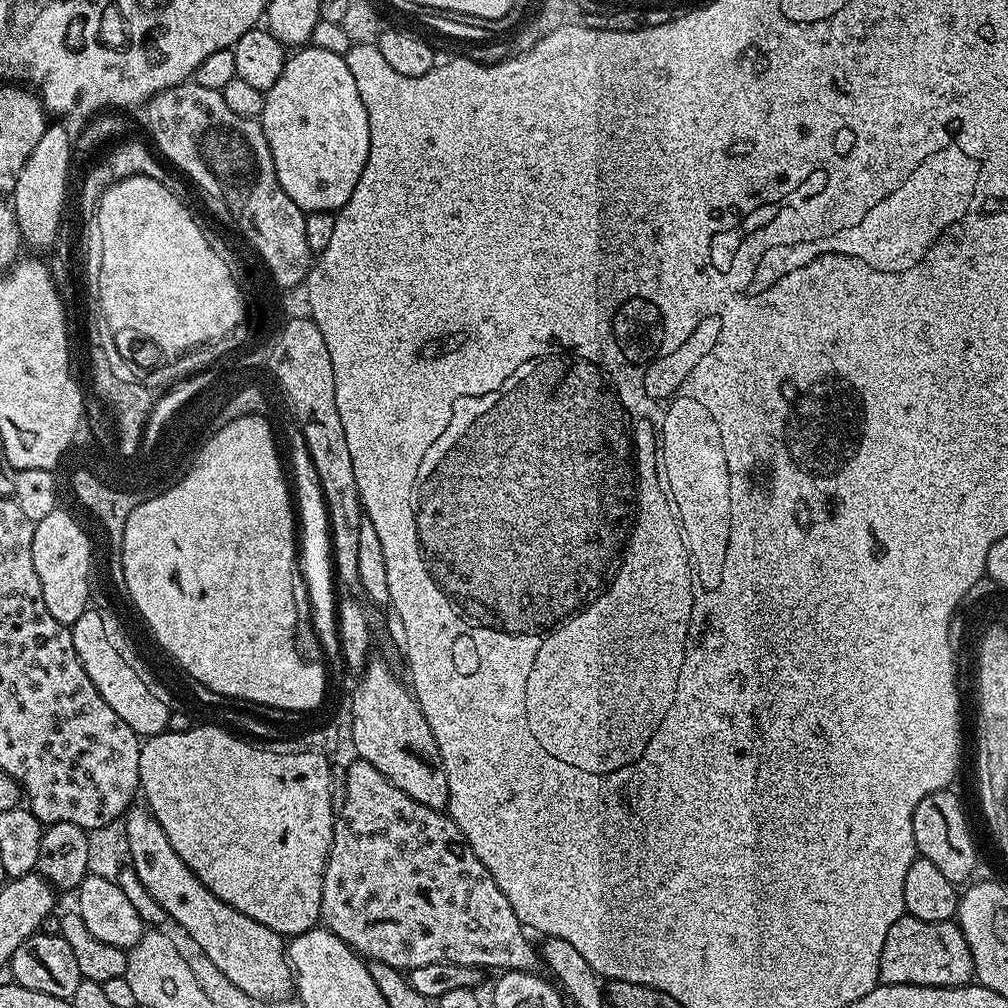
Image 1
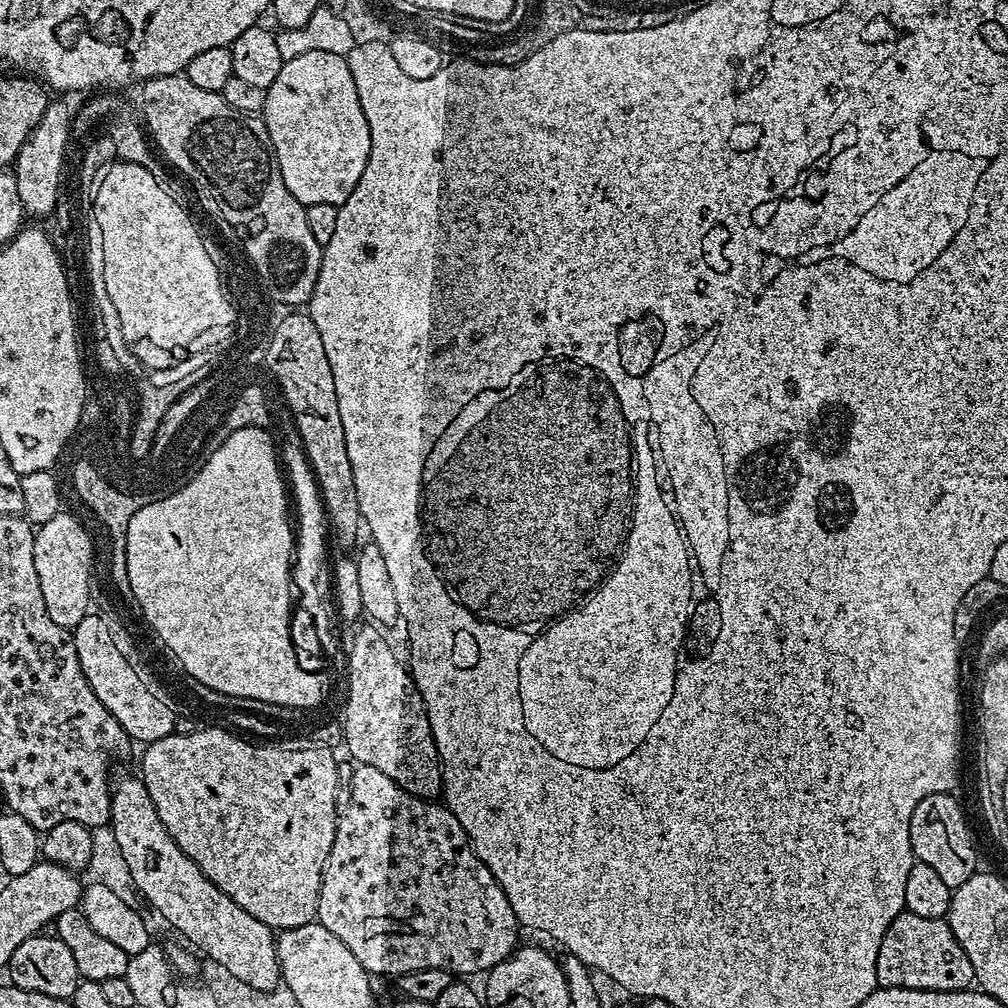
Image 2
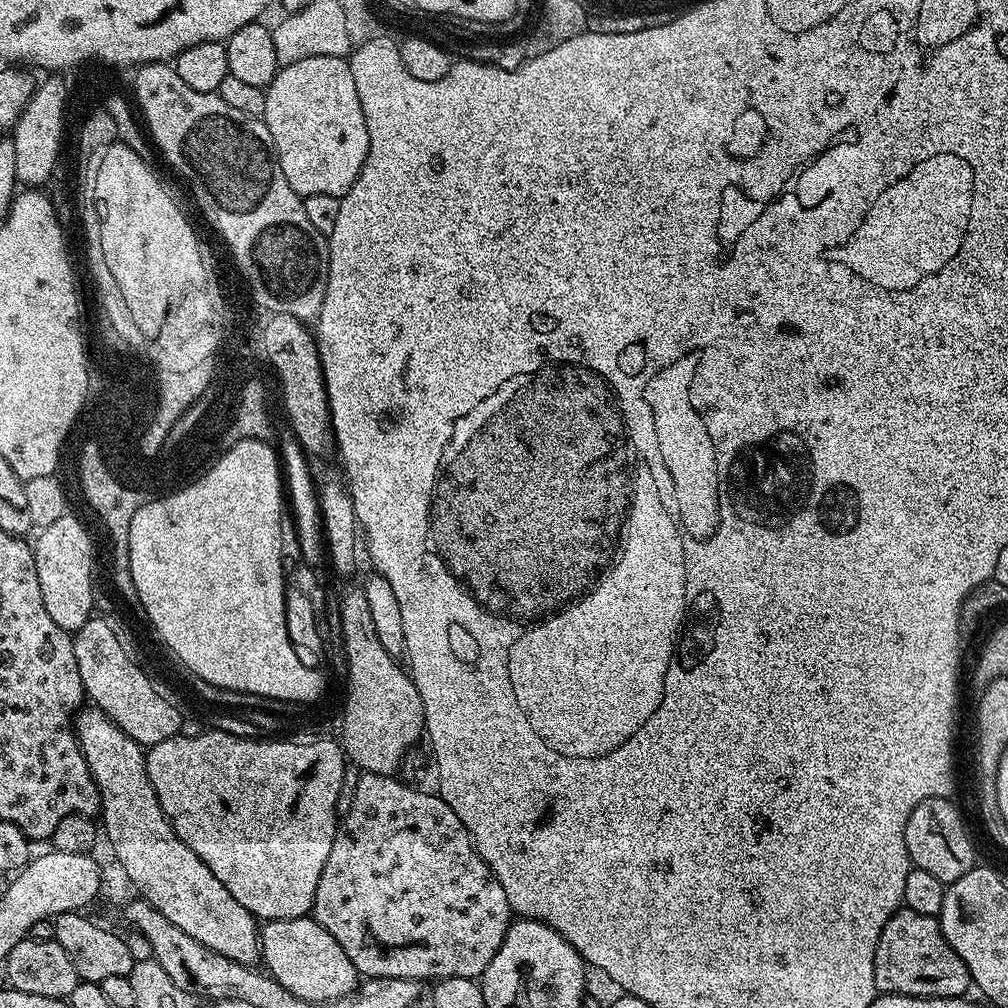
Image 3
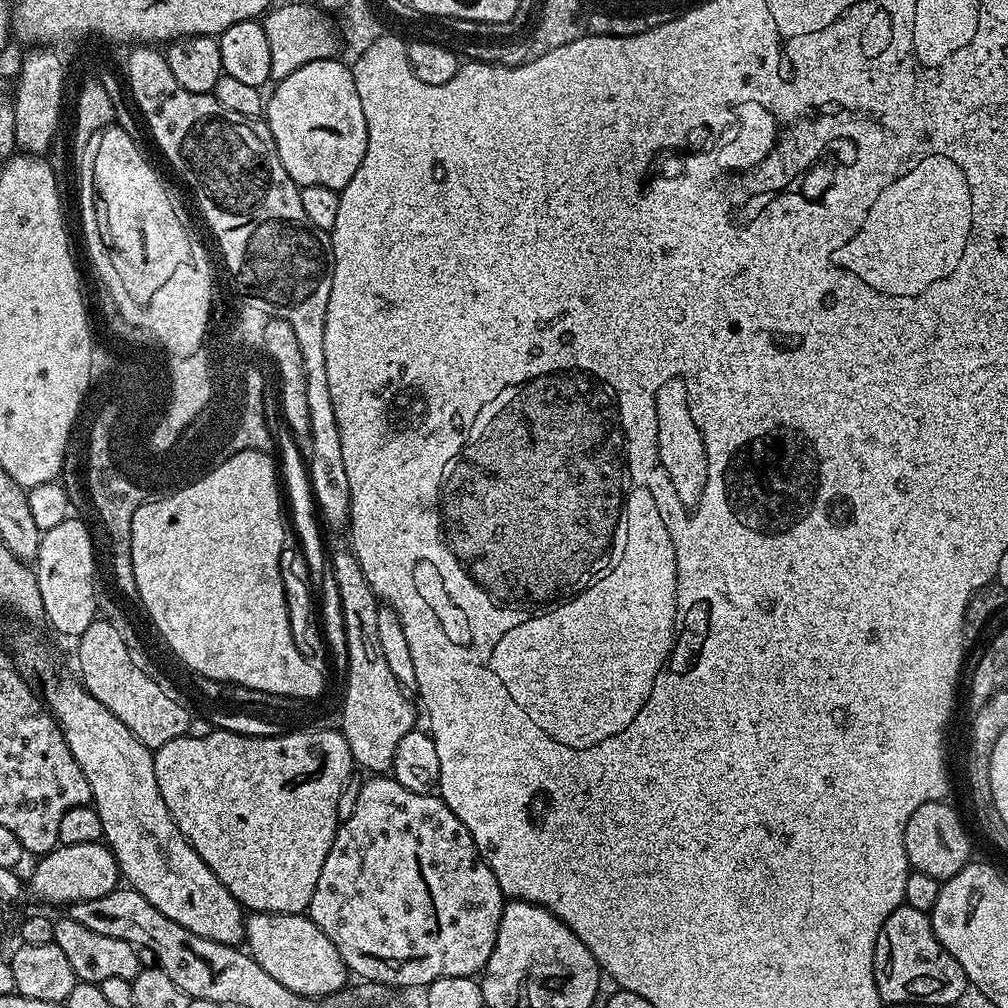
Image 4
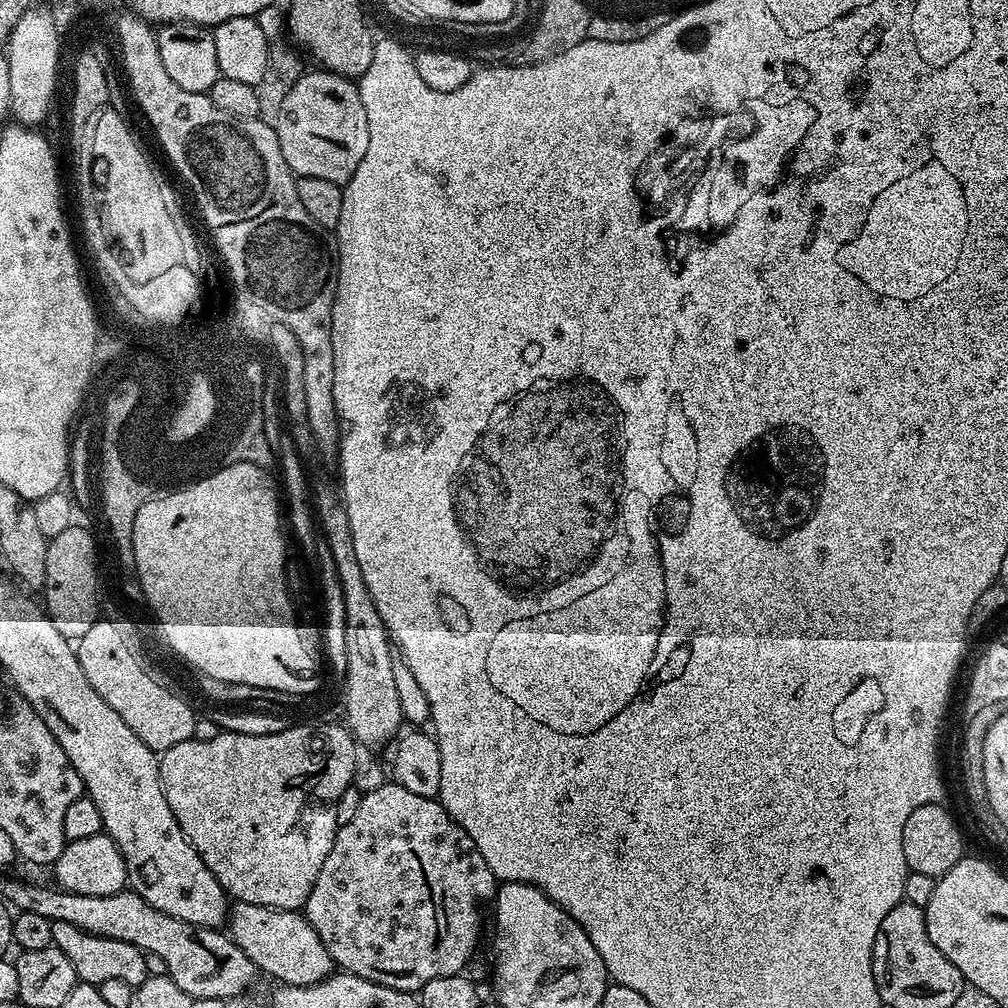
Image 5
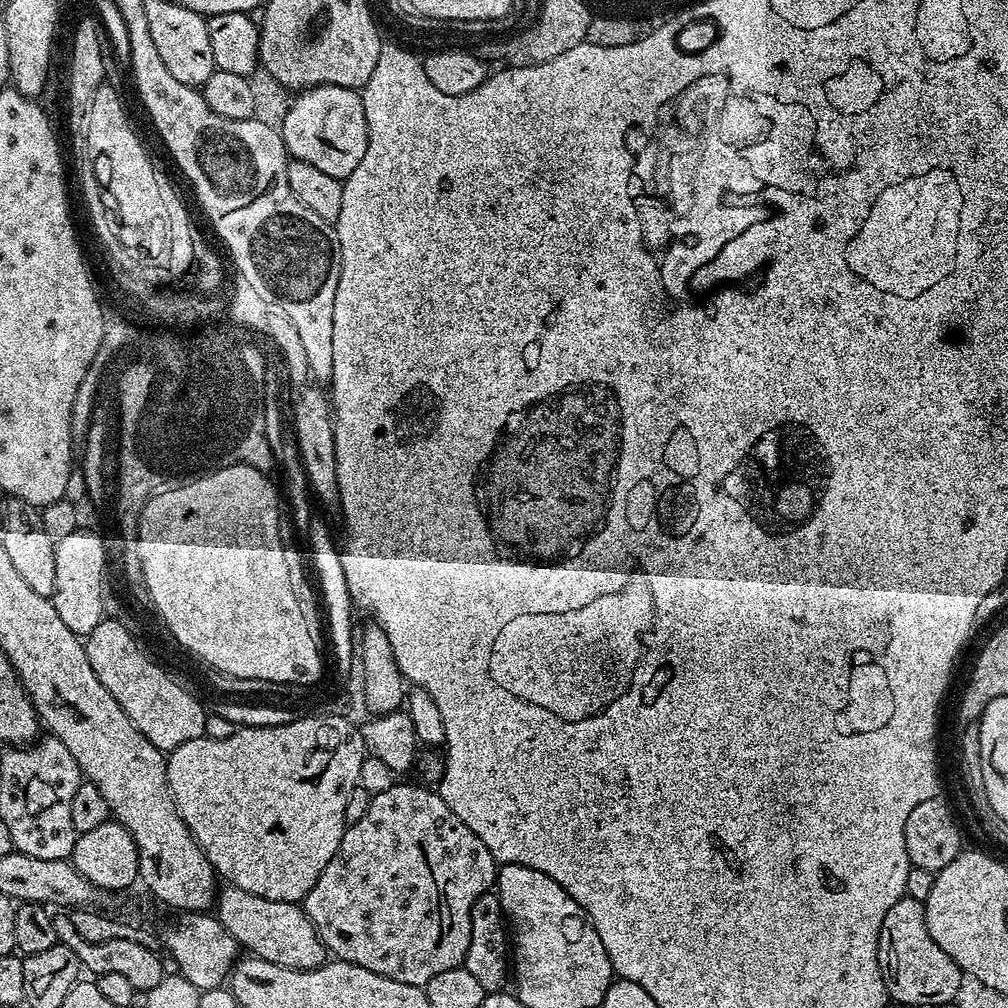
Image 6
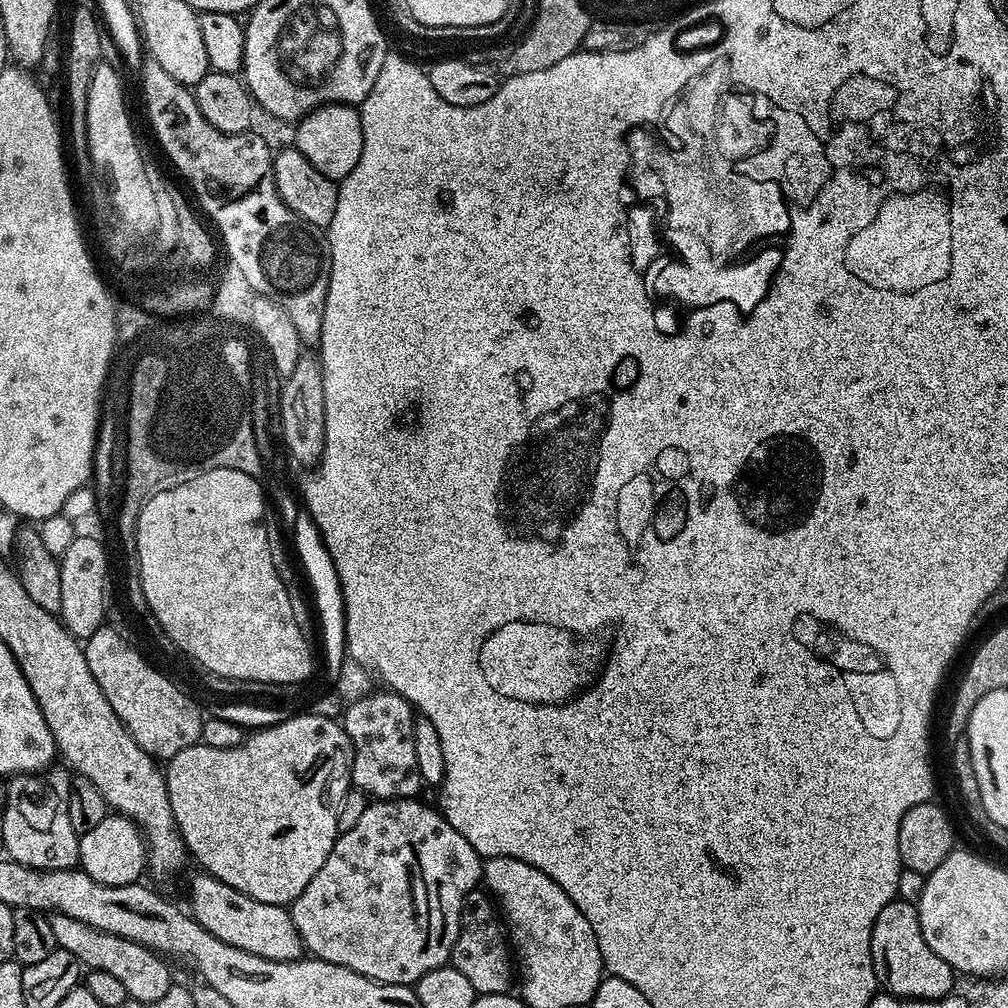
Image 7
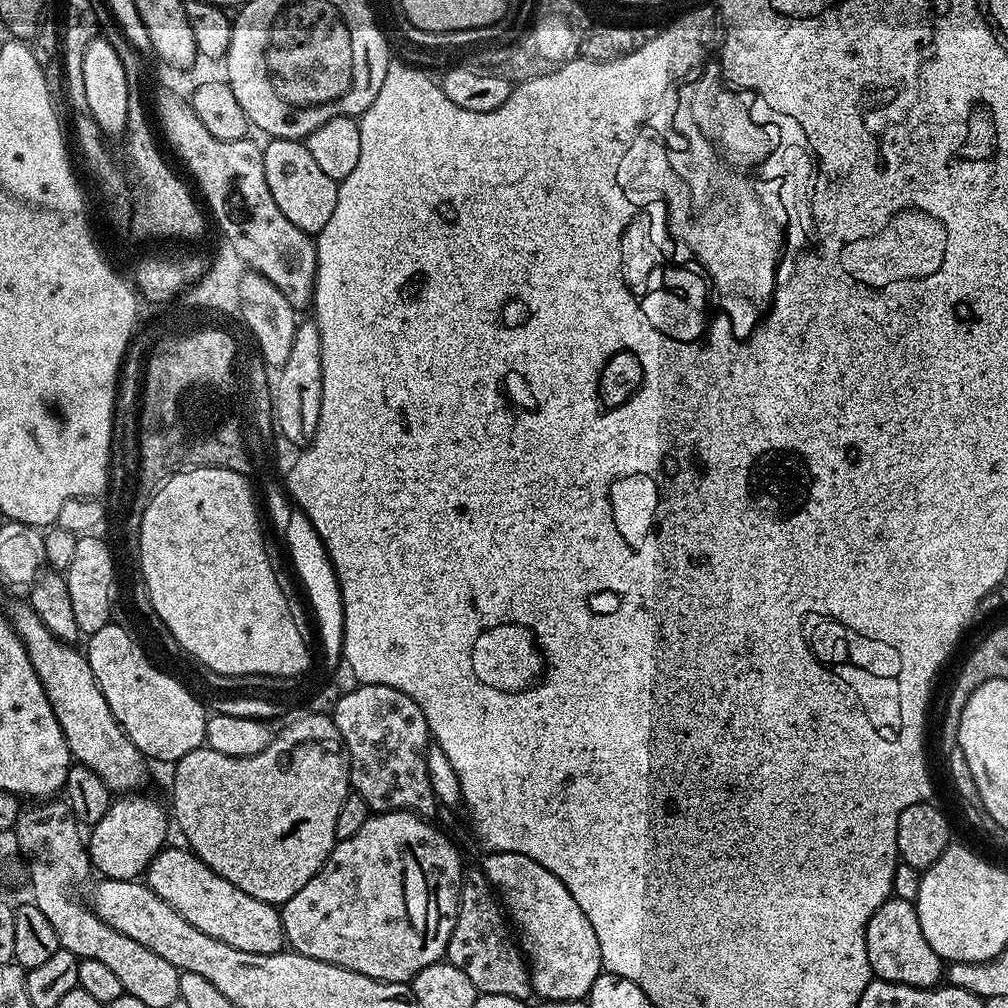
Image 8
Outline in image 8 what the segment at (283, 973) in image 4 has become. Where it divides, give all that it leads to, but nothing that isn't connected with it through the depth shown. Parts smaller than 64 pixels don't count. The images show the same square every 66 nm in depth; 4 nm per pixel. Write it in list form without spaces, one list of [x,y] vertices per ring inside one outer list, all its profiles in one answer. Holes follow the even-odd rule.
[[[165,847],[152,860],[146,873],[146,883],[158,894],[190,926],[202,930],[202,934],[210,934],[210,938],[218,938],[218,942],[226,942],[234,950],[246,950],[246,954],[274,954],[286,948],[284,927],[280,921],[280,908],[267,904],[258,898],[250,898],[243,890],[238,890],[234,882],[226,882],[206,862],[197,858],[196,853],[187,847]]]

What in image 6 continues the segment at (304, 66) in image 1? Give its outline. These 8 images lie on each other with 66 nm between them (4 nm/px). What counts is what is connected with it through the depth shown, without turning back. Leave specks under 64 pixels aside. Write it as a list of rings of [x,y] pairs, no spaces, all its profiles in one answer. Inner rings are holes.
[[[323,84],[317,88],[303,89],[297,96],[300,97],[289,103],[288,111],[278,129],[285,150],[292,160],[301,160],[306,166],[314,166],[315,169],[322,170],[322,174],[330,174],[330,178],[338,178],[342,182],[352,173],[354,166],[362,162],[362,154],[366,154],[368,127],[363,95],[355,88]]]

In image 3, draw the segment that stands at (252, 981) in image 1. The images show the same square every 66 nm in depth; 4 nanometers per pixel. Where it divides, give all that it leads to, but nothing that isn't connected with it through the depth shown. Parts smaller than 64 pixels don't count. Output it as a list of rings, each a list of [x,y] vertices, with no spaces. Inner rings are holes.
[[[95,706],[85,707],[75,717],[74,731],[76,739],[80,741],[80,749],[86,758],[88,769],[100,791],[99,815],[104,816],[102,832],[103,835],[104,832],[108,835],[108,848],[125,867],[130,882],[137,888],[139,895],[147,904],[166,914],[166,918],[170,918],[170,922],[174,922],[178,930],[186,930],[190,938],[198,938],[202,946],[239,964],[255,965],[261,959],[256,917],[250,914],[250,910],[246,910],[246,906],[242,906],[242,902],[234,898],[234,894],[230,894],[230,890],[226,890],[226,886],[222,886],[222,882],[218,882],[218,878],[214,878],[210,866],[206,866],[206,862],[202,862],[202,858],[198,858],[198,854],[194,854],[194,850],[190,850],[190,846],[186,846],[186,842],[178,838],[174,826],[170,826],[158,802],[158,794],[154,794],[154,786],[148,777],[145,749],[130,739],[106,713]]]

